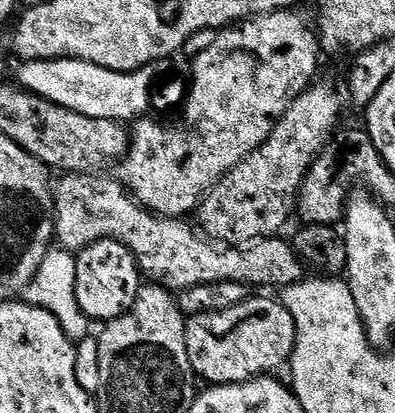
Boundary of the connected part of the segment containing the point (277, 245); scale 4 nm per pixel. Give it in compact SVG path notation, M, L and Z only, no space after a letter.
M91 172L68 173L59 178L54 189L56 199L56 231L55 240L59 248L69 251L79 251L96 241L120 241L136 256L140 264L141 274L149 282L163 285L166 289L183 291L190 287L198 287L206 283L222 283L223 281L237 281L249 287L255 285L297 285L305 280L305 262L296 252L291 240L280 241L279 236L261 239L247 247L221 247L217 242L206 239L203 232L191 229L187 220L175 217L157 217L149 209L145 209L119 180L108 177L94 177Z

